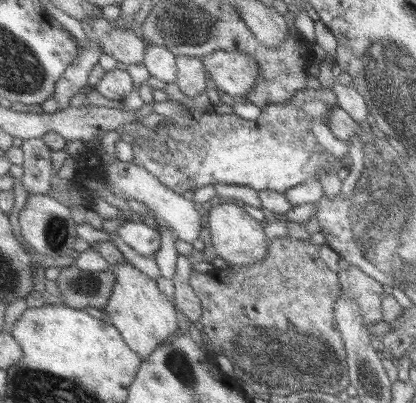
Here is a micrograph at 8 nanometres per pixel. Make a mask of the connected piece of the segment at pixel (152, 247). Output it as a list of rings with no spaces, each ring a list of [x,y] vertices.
[[[126,221],[117,231],[118,239],[130,246],[140,256],[154,258],[160,250],[160,234],[154,228],[150,228],[143,222]]]

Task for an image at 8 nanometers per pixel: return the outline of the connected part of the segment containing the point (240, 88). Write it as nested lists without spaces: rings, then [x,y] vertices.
[[[216,51],[201,61],[217,88],[237,100],[250,94],[261,72],[254,58],[242,51]]]

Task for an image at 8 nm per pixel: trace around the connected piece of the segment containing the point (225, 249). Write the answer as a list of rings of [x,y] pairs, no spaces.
[[[224,203],[213,207],[208,213],[208,226],[217,257],[224,259],[230,266],[250,267],[260,263],[268,255],[265,223],[251,218],[239,205]]]

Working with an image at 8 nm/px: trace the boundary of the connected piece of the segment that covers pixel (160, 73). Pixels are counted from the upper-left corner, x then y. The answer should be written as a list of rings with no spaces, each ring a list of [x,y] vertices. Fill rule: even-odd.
[[[148,44],[144,53],[143,64],[146,66],[149,76],[158,78],[166,85],[176,82],[177,64],[175,54],[160,45]]]

